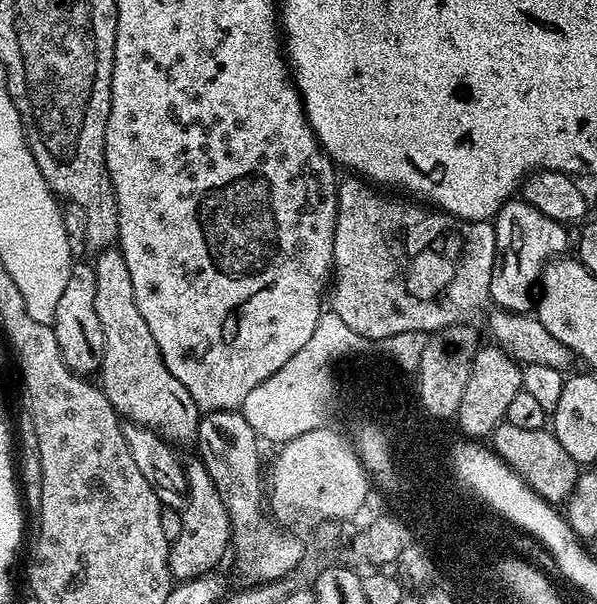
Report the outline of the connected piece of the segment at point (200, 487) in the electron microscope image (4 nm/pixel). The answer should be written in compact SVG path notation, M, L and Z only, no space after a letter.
M194 458L184 469L188 483L188 500L180 513L182 530L178 538L170 541L168 549L168 569L173 581L193 580L205 576L208 572L219 569L220 559L229 555L232 528L227 509L223 506L222 498L211 481L210 474L200 458Z

